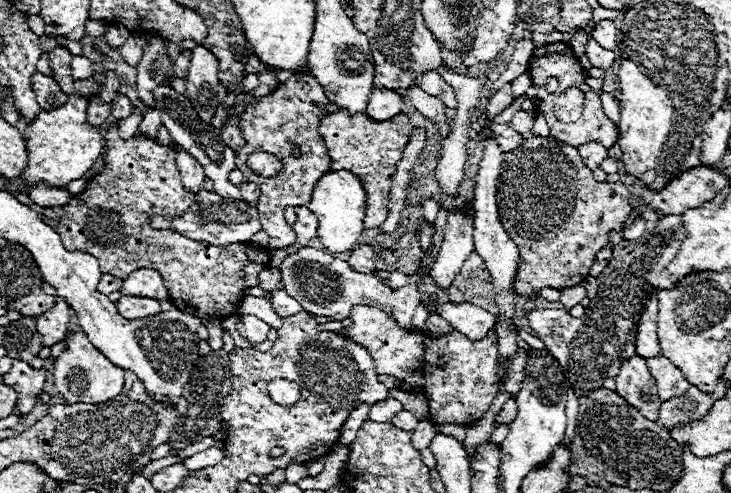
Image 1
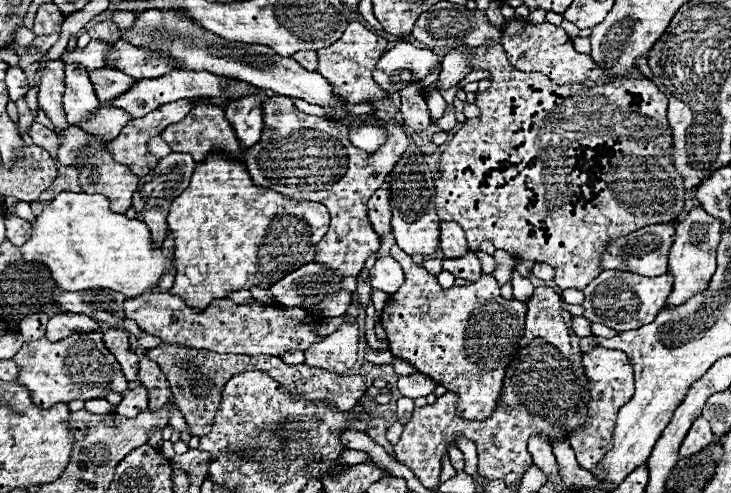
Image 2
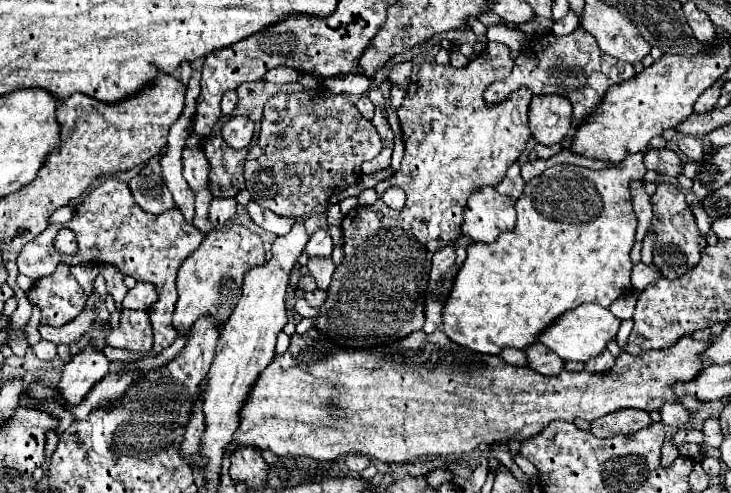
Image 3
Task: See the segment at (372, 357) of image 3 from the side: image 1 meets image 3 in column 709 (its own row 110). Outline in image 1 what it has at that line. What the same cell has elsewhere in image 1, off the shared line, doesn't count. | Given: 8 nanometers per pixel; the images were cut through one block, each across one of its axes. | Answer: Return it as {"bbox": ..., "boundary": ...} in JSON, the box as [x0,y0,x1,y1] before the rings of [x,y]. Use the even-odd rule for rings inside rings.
{"bbox":[320,110,410,228],"boundary":[[[346,110],[328,114],[320,124],[320,134],[328,146],[328,154],[332,160],[332,170],[350,170],[354,172],[366,190],[366,216],[364,228],[380,228],[388,216],[388,198],[392,188],[392,178],[396,172],[396,164],[402,158],[404,146],[410,138],[410,116],[398,114],[390,120],[378,122],[366,114],[350,116]]]}

